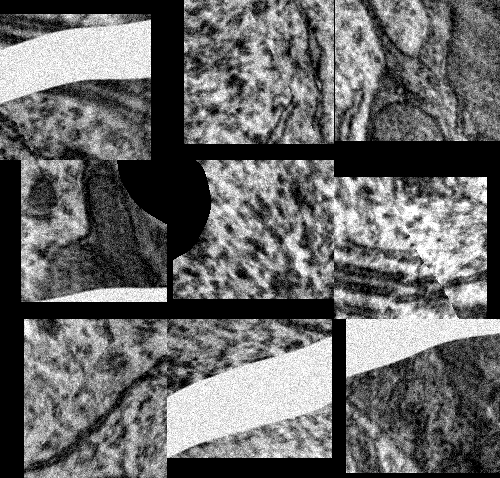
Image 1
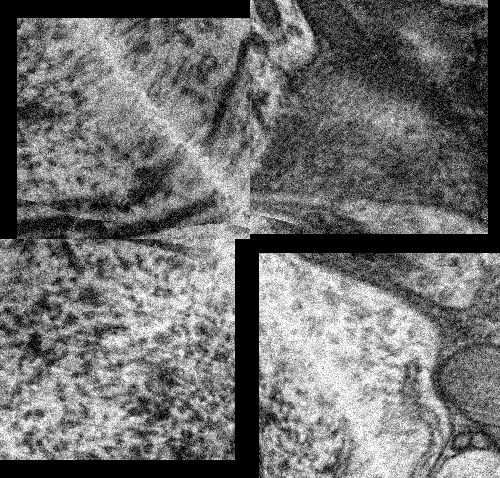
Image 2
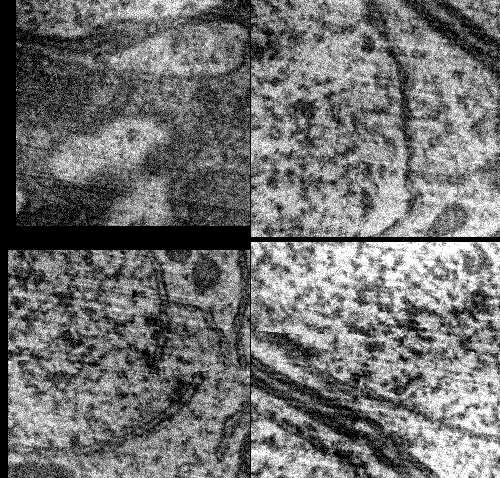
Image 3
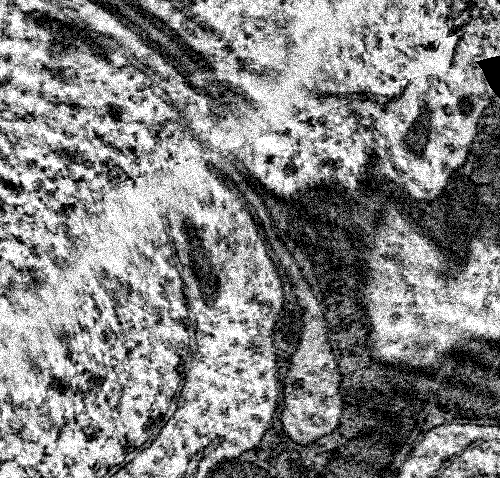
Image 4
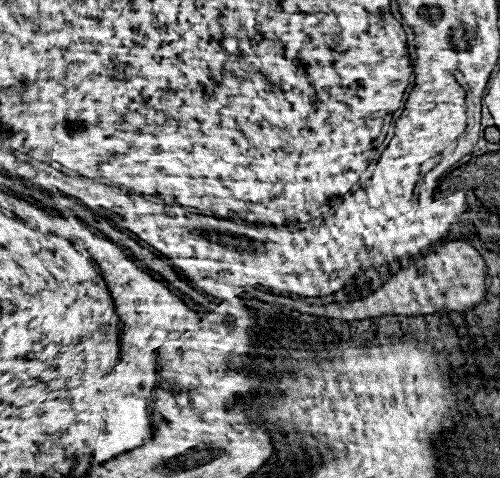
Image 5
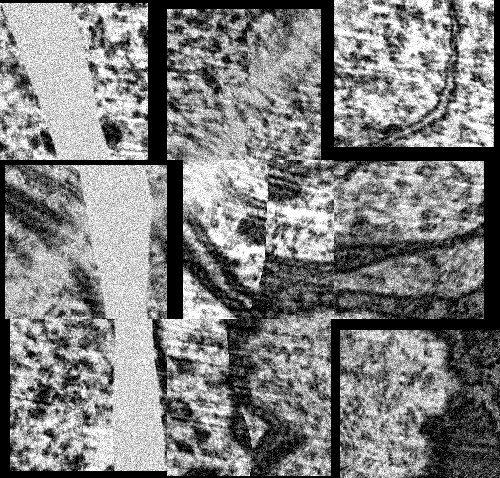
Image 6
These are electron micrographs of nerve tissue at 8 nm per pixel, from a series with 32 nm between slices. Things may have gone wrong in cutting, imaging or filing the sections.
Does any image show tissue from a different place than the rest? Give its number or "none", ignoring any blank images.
none

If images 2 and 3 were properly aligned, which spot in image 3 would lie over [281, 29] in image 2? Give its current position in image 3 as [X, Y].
[473, 207]

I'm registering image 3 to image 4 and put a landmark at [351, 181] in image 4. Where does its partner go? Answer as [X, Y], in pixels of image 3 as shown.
[491, 150]

